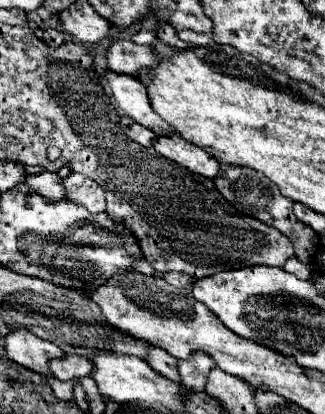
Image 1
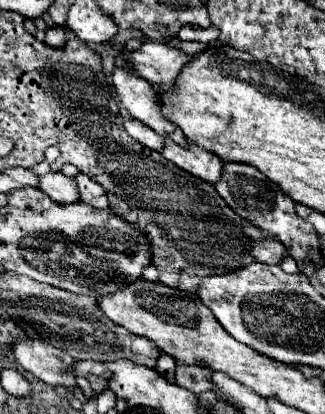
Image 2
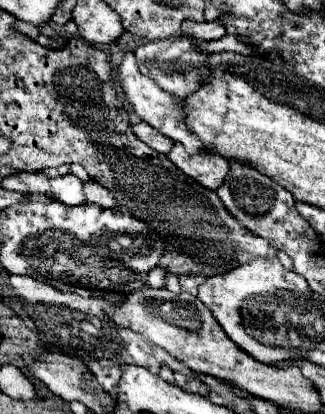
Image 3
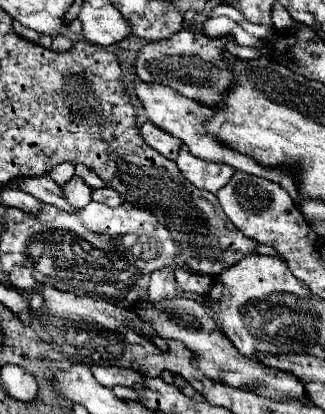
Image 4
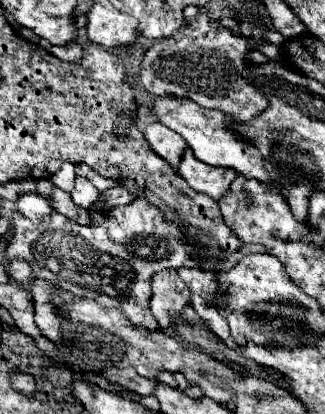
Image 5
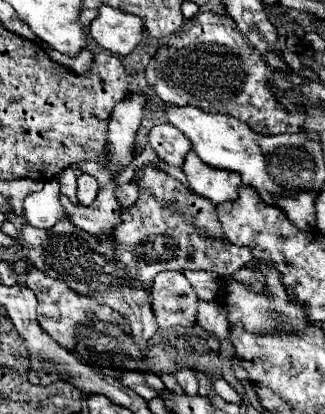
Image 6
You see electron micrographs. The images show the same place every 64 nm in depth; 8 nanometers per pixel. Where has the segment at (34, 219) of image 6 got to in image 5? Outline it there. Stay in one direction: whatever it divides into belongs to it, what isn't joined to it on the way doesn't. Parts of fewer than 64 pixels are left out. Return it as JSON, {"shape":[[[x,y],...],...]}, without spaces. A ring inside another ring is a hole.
{"shape":[[[18,194],[16,208],[26,218],[30,218],[34,224],[40,224],[42,220],[46,220],[50,216],[48,200],[44,200],[44,196],[36,196],[36,194]]]}

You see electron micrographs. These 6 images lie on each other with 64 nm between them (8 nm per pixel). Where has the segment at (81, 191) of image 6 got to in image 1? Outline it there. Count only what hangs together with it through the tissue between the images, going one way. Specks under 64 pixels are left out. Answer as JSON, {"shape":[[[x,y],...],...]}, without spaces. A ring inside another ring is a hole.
{"shape":[[[40,172],[40,174],[26,174],[24,184],[32,188],[36,194],[48,198],[48,200],[62,200],[64,188],[62,178],[54,172]]]}

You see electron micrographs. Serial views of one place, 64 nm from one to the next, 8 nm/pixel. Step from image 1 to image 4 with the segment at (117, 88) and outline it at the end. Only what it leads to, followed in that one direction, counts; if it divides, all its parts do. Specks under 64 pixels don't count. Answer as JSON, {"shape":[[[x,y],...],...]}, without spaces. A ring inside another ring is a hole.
{"shape":[[[138,76],[134,78],[134,96],[140,100],[142,108],[144,108],[144,114],[146,118],[156,124],[158,128],[162,128],[164,132],[172,134],[174,138],[182,140],[190,154],[196,156],[196,158],[204,158],[204,160],[212,160],[212,162],[224,162],[236,170],[242,170],[242,172],[248,172],[248,174],[254,174],[254,176],[264,176],[264,178],[270,178],[272,182],[276,184],[282,184],[282,188],[286,188],[286,192],[294,198],[294,202],[298,202],[298,192],[296,192],[296,184],[294,180],[290,180],[288,176],[280,174],[278,170],[268,170],[268,168],[262,168],[258,166],[250,156],[244,156],[244,154],[238,154],[238,152],[232,152],[228,148],[224,148],[212,134],[204,132],[202,128],[202,120],[212,116],[212,110],[210,108],[204,108],[200,102],[196,100],[190,100],[190,98],[184,98],[180,96],[178,92],[172,92],[172,88],[168,86],[162,86],[162,84],[148,84],[148,82],[142,82]]]}

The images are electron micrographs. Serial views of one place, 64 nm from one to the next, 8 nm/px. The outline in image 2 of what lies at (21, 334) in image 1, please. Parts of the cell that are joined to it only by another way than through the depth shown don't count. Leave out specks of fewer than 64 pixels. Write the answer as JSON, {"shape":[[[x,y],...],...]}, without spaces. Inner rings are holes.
{"shape":[[[22,338],[20,342],[12,344],[12,352],[16,362],[36,378],[44,380],[52,386],[68,386],[74,388],[74,376],[72,376],[72,364],[74,358],[66,354],[64,350],[46,344],[40,338]]]}

